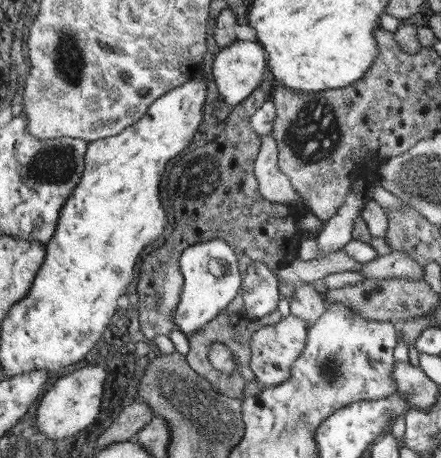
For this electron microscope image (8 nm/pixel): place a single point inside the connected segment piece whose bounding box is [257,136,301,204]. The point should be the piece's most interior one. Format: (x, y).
(274, 186)

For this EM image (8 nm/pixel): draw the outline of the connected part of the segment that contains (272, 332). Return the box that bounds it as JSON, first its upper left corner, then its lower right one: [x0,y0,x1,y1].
[251,314,307,388]

